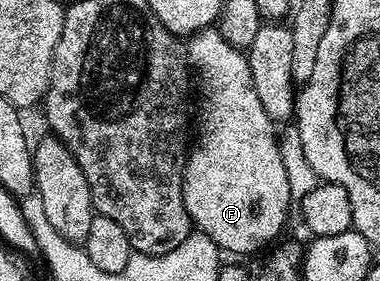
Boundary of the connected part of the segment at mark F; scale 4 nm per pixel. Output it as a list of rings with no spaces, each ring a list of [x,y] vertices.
[[[210,27],[200,29],[199,32],[192,34],[187,41],[187,61],[191,66],[192,72],[201,76],[201,122],[195,125],[195,144],[188,150],[187,160],[185,163],[185,174],[183,175],[183,203],[187,207],[187,215],[190,222],[200,232],[209,236],[217,248],[229,253],[253,253],[256,249],[264,247],[268,241],[276,242],[277,236],[281,233],[281,228],[285,225],[285,220],[289,217],[289,204],[291,198],[289,188],[287,187],[287,171],[283,168],[283,155],[279,155],[279,133],[275,128],[275,123],[263,111],[263,103],[259,103],[259,95],[255,95],[255,83],[251,79],[251,67],[249,58],[242,50],[237,49],[227,39],[223,39],[220,28]]]

